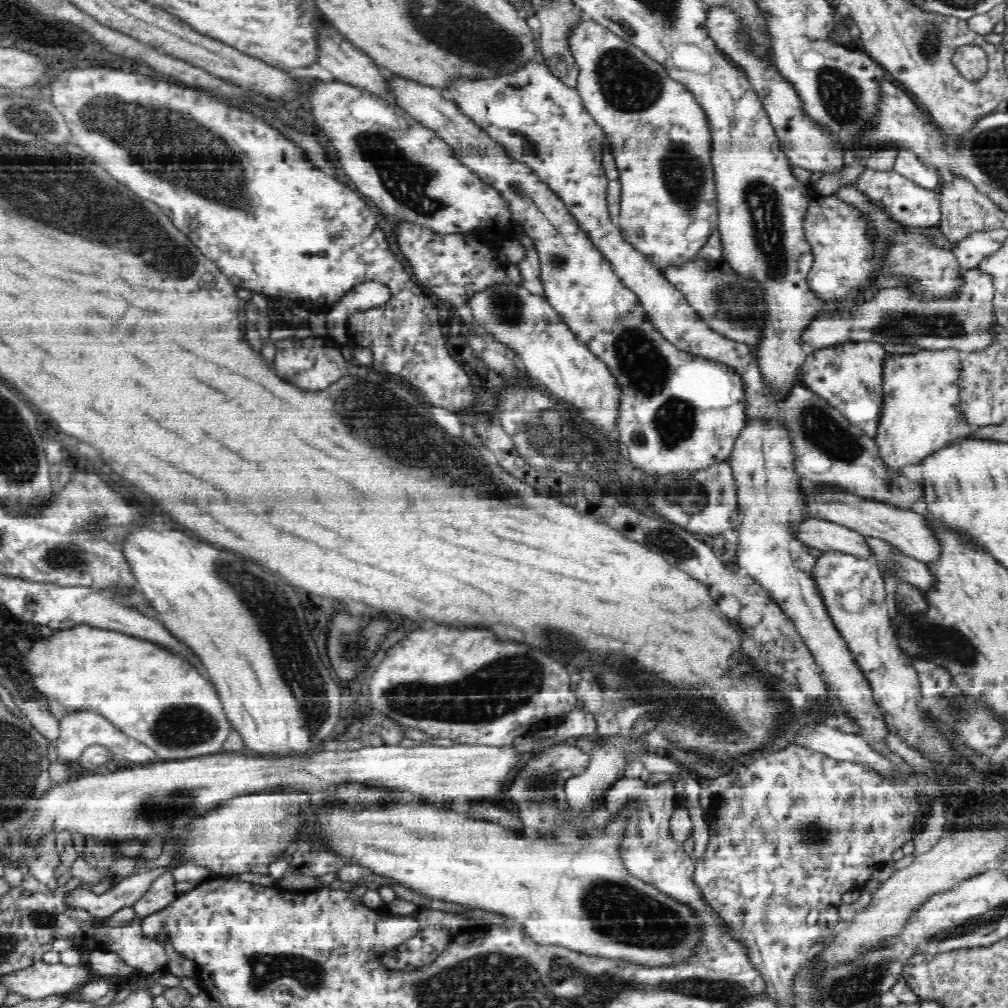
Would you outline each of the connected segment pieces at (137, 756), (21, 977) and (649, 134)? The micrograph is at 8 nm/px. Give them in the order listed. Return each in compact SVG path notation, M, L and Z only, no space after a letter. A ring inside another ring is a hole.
M69 712L59 720L60 736L54 742L58 750L58 761L60 764L76 764L84 753L84 749L92 745L104 746L115 749L121 758L126 758L128 765L149 764L157 760L154 750L126 736L118 727L115 727L106 717L98 712Z
M36 961L28 968L2 975L2 984L12 992L32 1000L49 996L71 994L82 984L90 982L90 971L84 964L67 966Z
M584 20L578 24L570 36L570 49L576 59L576 63L581 70L578 79L578 94L581 96L584 108L593 116L593 119L601 125L605 131L606 142L609 143L610 152L615 158L618 167L619 181L621 184L620 210L615 218L616 223L622 231L622 236L634 248L638 249L644 256L648 257L650 263L659 269L662 274L670 275L670 272L681 272L687 265L696 259L700 248L708 242L712 231L716 230L716 217L718 216L718 199L714 171L711 163L711 136L710 125L707 122L706 113L698 104L695 96L677 80L672 80L662 64L648 56L646 52L637 46L626 42L618 35L611 32L609 28L602 26L598 22Z

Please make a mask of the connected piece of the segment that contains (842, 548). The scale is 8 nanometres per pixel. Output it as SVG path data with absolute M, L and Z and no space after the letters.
M810 516L796 526L798 539L811 548L825 552L843 552L863 559L872 557L869 542L865 536L826 519Z

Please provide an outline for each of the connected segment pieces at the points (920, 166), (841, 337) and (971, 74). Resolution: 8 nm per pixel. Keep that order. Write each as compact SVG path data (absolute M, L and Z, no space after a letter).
M899 149L893 170L930 190L937 190L943 181L942 174L930 168L928 163L920 160L910 149Z
M966 269L960 277L962 286L954 296L925 298L909 287L892 287L879 291L869 303L856 308L844 308L840 316L814 319L806 328L803 342L812 349L823 349L844 342L908 344L926 350L958 348L962 354L978 352L988 348L997 336L988 333L992 324L995 288L992 277L981 269Z
M966 44L960 46L954 56L952 56L952 63L960 73L960 76L976 82L984 78L988 72L988 60L985 49L978 45Z

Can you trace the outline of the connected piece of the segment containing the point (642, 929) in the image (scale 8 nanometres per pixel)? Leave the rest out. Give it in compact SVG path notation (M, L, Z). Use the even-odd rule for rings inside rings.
M401 790L400 797L394 800L386 800L384 804L380 804L379 808L370 808L358 810L358 812L350 812L350 810L342 810L340 806L334 810L320 810L320 826L324 828L324 842L330 844L330 848L334 850L332 854L344 856L344 858L352 858L346 860L350 862L350 868L362 868L362 872L368 873L368 880L376 882L377 886L386 881L386 885L393 884L394 888L406 888L406 892L414 892L414 896L422 896L422 900L434 900L434 904L454 904L454 908L481 908L494 912L494 916L505 916L514 919L522 931L532 937L532 940L538 944L554 944L570 948L574 952L594 952L598 956L614 956L614 960L630 960L637 961L638 964L662 965L671 964L679 959L685 959L691 955L691 948L694 944L698 944L699 932L698 919L695 918L690 907L685 906L680 902L675 902L674 899L663 895L654 886L639 880L632 876L621 856L618 856L618 842L622 840L622 830L624 821L627 817L632 816L632 808L622 810L620 814L612 816L612 822L608 826L595 827L594 831L590 831L584 839L572 840L572 837L567 837L566 841L555 840L530 840L526 834L523 836L512 836L508 834L508 830L502 824L494 824L494 820L478 819L475 815L469 815L466 811L455 812L454 810L446 810L440 807L430 805L418 801L414 794L409 791Z

